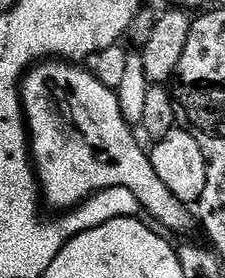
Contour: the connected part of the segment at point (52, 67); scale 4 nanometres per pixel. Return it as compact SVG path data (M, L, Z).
M56 58L33 65L21 82L21 107L25 110L25 123L29 130L29 146L33 166L37 170L37 182L46 205L57 210L68 210L82 204L87 197L105 188L126 188L137 199L138 205L149 211L150 221L158 220L166 233L189 232L195 228L195 216L190 205L175 198L167 186L163 186L155 166L149 160L149 152L137 145L134 129L123 118L116 91L93 77L88 67L78 66Z

